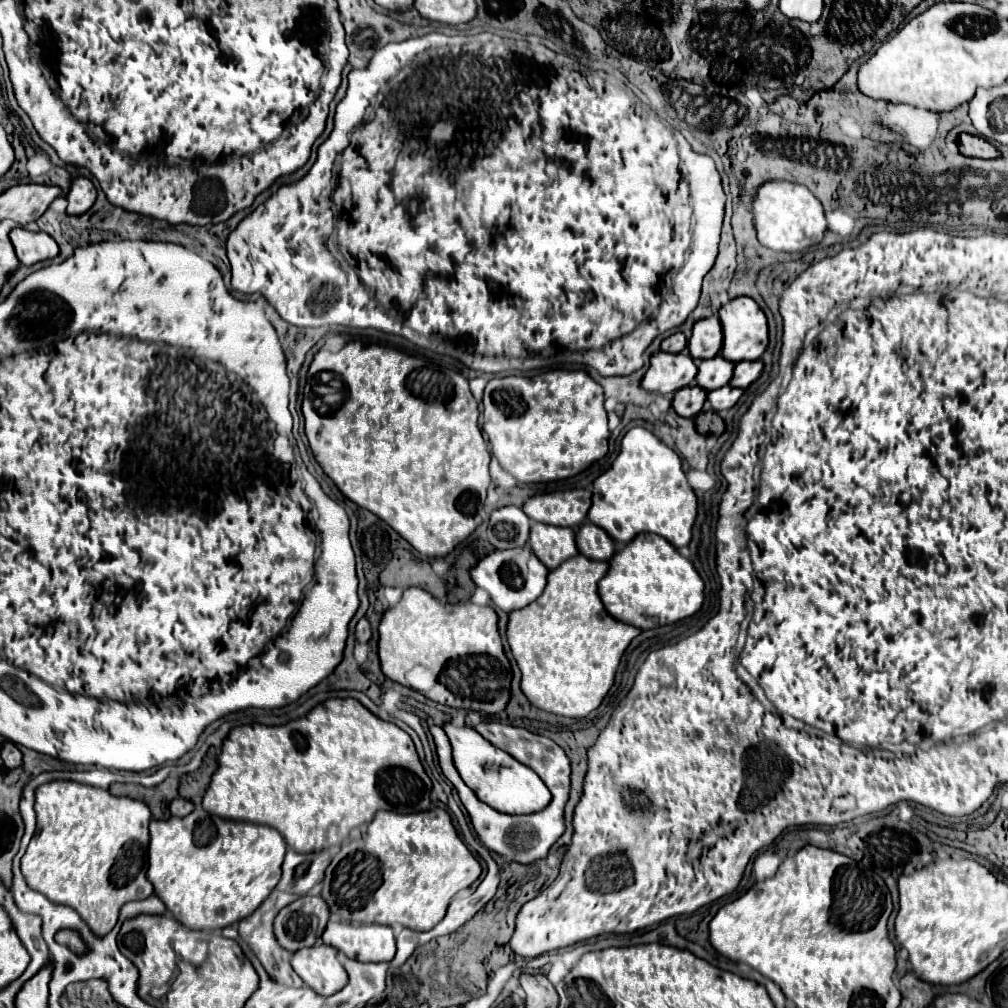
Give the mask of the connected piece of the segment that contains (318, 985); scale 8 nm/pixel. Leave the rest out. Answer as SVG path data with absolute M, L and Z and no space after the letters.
M318 942L292 954L292 968L318 994L330 996L346 986L348 974L338 960L338 950Z

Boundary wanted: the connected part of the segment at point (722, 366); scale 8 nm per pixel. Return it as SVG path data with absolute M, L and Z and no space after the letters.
M714 356L710 360L700 360L698 362L698 376L696 376L696 384L702 386L704 390L716 390L722 388L730 382L732 374L734 374L734 362L722 358L722 356Z

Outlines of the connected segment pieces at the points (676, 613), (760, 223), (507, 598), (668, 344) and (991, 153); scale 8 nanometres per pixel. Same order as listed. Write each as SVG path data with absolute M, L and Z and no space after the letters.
M638 534L610 560L608 574L600 580L600 598L606 610L640 630L674 624L696 614L704 604L704 582L694 564L662 536Z
M766 182L758 188L754 198L754 224L762 246L774 252L798 254L824 240L828 222L824 218L822 202L802 184L794 182Z
M530 546L512 548L512 550L496 550L496 552L488 554L486 558L482 558L470 570L476 586L484 588L490 594L492 602L506 612L512 612L512 610L518 610L518 608L532 604L544 592L548 572L550 570L538 560L538 556L534 556Z
M676 332L676 334L662 340L662 350L664 352L682 352L686 348L686 344L688 344L686 336L682 332Z
M960 134L958 138L958 146L960 152L964 156L972 156L972 158L984 158L984 160L992 160L1000 156L1000 150L990 144L988 140L984 140L982 136L972 136L972 134Z

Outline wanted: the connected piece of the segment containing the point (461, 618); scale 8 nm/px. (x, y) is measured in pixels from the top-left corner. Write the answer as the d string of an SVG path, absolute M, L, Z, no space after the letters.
M408 588L402 600L384 614L378 630L378 656L384 676L390 680L452 708L484 714L506 710L512 672L498 632L498 614L492 606L440 604L422 588Z

